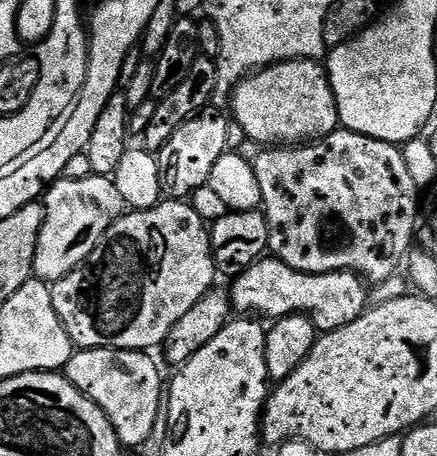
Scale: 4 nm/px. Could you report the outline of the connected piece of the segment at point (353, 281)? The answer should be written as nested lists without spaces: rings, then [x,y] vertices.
[[[271,256],[261,258],[242,271],[231,285],[233,311],[244,316],[263,316],[268,320],[285,318],[288,314],[306,314],[320,332],[337,330],[358,320],[358,316],[362,316],[370,306],[367,290],[369,287],[360,275],[351,274],[348,270],[329,274],[307,274],[290,268],[279,258]]]

